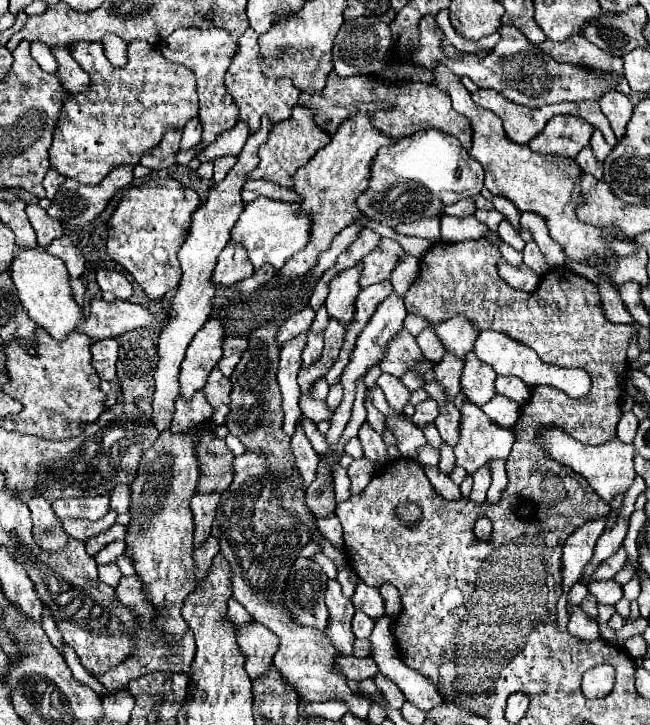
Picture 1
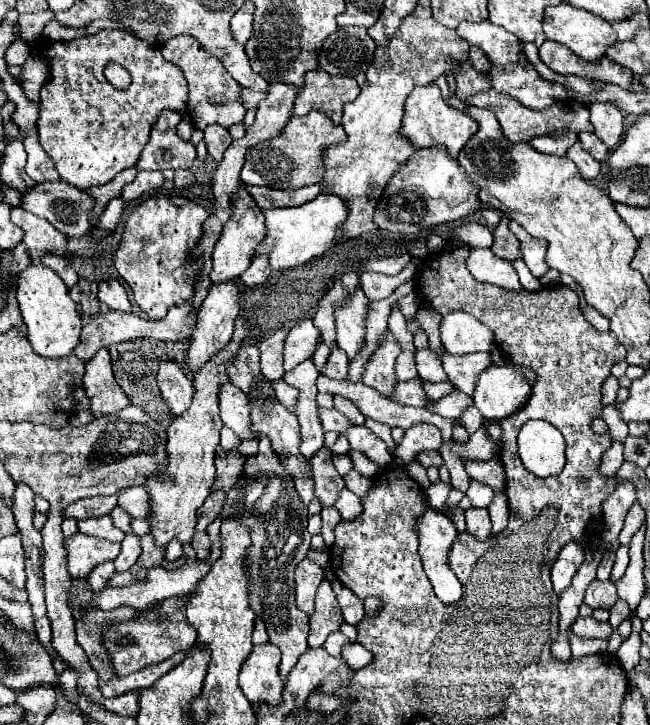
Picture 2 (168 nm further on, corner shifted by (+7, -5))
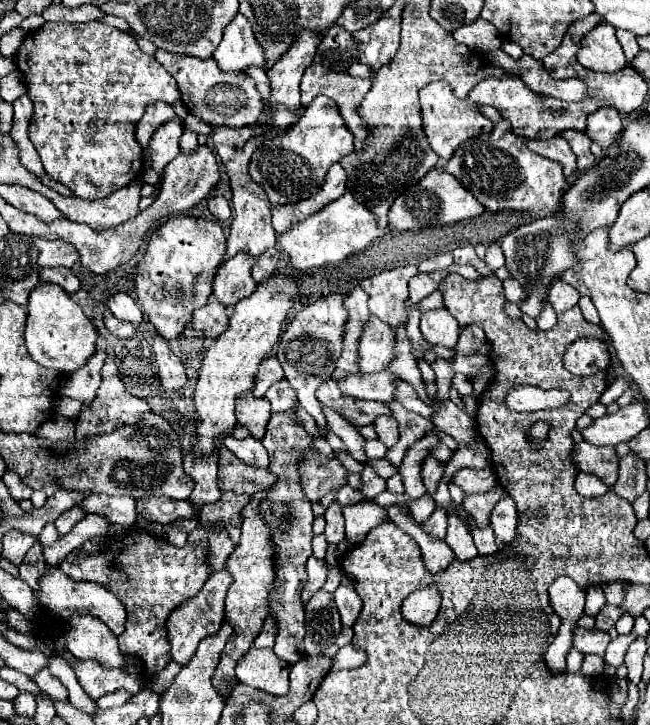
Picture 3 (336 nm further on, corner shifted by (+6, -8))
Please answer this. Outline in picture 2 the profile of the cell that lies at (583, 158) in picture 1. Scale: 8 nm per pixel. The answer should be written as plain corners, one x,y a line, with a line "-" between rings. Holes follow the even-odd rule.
576,141
576,143
568,149
566,157
568,157
568,159
572,159
572,161
576,163
578,171
582,173
582,177
584,177
586,181
596,179
596,175
600,173
600,163
598,163
598,161
596,161
588,151
584,151
584,149
582,149
580,141

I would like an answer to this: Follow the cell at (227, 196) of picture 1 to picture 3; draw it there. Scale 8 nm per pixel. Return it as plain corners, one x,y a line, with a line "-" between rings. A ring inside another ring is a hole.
303,30
301,34
297,34
293,46
289,48
287,54
283,54
279,58
279,62
275,62
267,74
269,74
269,80
271,80
271,98
269,98
269,108
273,112
273,120
275,124
269,128
269,130
285,130
293,118
295,118
295,112
301,104
301,92
299,92
299,84
301,84
301,76
305,72
305,68
313,62
313,56
315,56
315,50
321,42
321,34
313,34
313,30

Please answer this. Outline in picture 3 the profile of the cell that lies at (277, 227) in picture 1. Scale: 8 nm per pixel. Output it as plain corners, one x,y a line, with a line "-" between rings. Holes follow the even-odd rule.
347,190
339,200
327,204
321,212
313,214
311,218
305,218
297,226
293,226
293,230
281,234
279,244
289,254
291,266
297,270
305,270
305,268
341,262
347,256
363,250
367,244
393,230
395,228
391,224
387,224
385,228
377,226
377,216
369,208
359,204
353,198
353,194

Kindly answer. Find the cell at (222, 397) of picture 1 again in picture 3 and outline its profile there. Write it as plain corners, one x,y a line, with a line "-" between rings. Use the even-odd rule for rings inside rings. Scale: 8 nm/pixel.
253,392
249,396
237,398
237,420
241,426
247,426
253,438
261,440
265,436
265,426
271,418
271,406
267,398
255,398

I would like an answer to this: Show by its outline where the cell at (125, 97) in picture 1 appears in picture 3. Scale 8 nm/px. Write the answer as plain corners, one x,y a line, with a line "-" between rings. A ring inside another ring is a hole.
45,22
39,30
25,36
15,52
15,62
23,74
27,96
33,102
29,140
39,152
49,178
69,186
73,194
87,200
105,198
139,178
143,150
135,140
135,124
147,104
155,100
173,104
179,100
179,88
175,78
153,56
141,52
131,34
101,22

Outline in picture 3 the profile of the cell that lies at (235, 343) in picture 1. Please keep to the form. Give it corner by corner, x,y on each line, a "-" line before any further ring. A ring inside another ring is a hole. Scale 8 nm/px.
275,356
271,358
265,358
261,364
259,364
259,372
257,372
257,382
255,382
255,390
253,394
257,398
265,396
265,392
275,384
283,380
283,368
279,364
279,360

